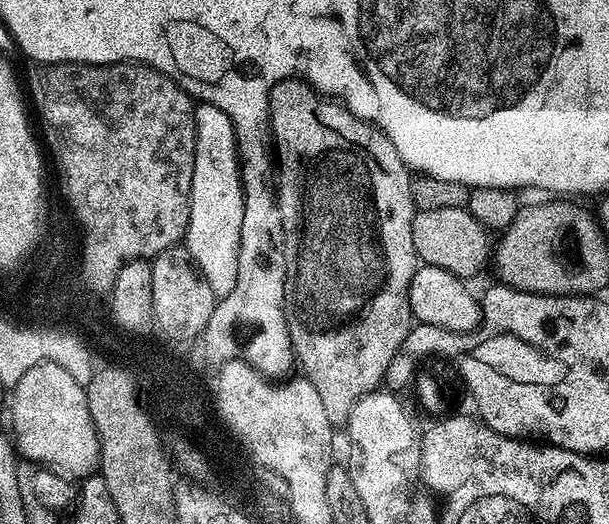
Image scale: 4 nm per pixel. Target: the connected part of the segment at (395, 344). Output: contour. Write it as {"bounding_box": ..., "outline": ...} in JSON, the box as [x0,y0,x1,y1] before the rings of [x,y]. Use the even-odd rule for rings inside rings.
{"bounding_box":[268,78,420,425],"outline":[[[301,78],[281,79],[270,91],[268,104],[268,127],[274,130],[274,143],[278,146],[276,155],[276,198],[278,208],[282,214],[282,224],[286,234],[286,288],[284,301],[286,302],[286,324],[290,340],[294,346],[294,357],[297,366],[302,367],[301,374],[320,393],[320,402],[328,413],[328,421],[335,425],[345,424],[350,418],[352,409],[366,395],[379,390],[383,386],[388,365],[392,365],[392,357],[404,345],[412,326],[410,313],[410,286],[412,277],[417,273],[420,260],[416,253],[416,245],[412,245],[412,220],[414,220],[415,206],[412,197],[412,172],[405,161],[396,153],[396,145],[388,141],[377,125],[365,123],[356,117],[341,102],[330,97],[323,97],[315,91],[309,83]]]}

